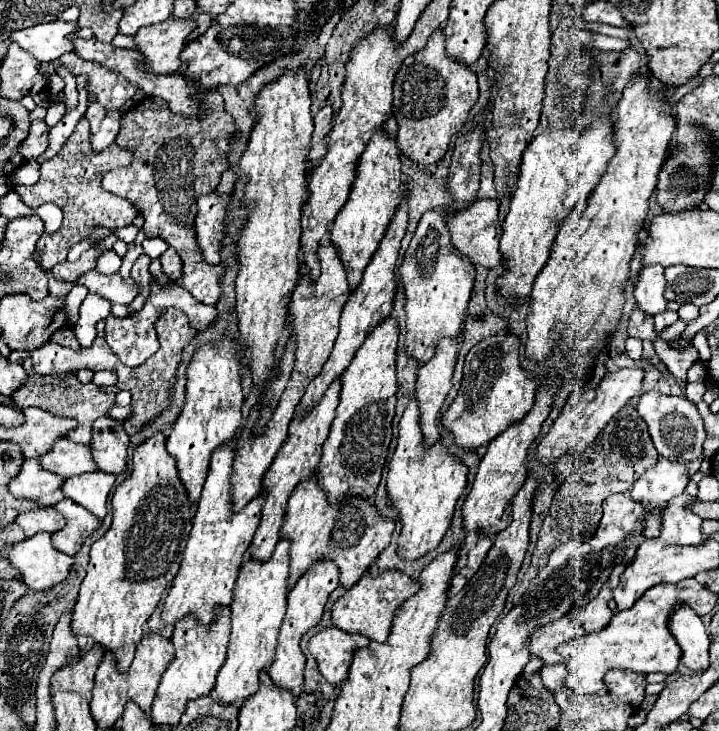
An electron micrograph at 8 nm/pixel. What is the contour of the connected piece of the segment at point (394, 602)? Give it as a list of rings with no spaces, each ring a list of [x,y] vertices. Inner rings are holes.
[[[367,570],[361,576],[361,580],[355,586],[351,586],[333,604],[333,608],[331,608],[333,626],[347,630],[347,632],[361,632],[375,642],[385,642],[389,636],[389,626],[391,626],[397,606],[401,606],[417,590],[419,590],[419,586],[407,574],[403,574],[399,570],[383,570],[377,574],[371,574],[371,570]]]

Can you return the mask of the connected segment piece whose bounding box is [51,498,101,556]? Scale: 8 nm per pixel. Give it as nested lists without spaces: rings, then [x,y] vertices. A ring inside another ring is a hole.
[[[63,498],[61,502],[55,504],[55,510],[63,514],[65,526],[57,530],[57,534],[51,534],[51,542],[59,552],[65,552],[69,556],[75,556],[79,548],[83,546],[85,538],[99,528],[99,518],[89,514],[83,506],[73,502],[71,498]]]

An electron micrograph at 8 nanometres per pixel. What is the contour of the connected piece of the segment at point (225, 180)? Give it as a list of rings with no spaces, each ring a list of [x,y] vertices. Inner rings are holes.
[[[231,170],[223,172],[223,176],[221,176],[221,182],[219,182],[219,186],[217,186],[217,194],[225,196],[227,192],[231,192],[231,190],[233,190],[233,184],[235,184],[235,180],[237,180],[237,174],[235,174],[235,172],[231,172]]]

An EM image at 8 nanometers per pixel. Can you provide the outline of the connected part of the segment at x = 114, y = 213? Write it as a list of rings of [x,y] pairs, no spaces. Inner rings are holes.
[[[83,118],[73,134],[69,136],[69,140],[63,144],[63,148],[59,150],[59,154],[51,160],[45,160],[41,164],[41,178],[37,184],[33,186],[13,186],[15,192],[19,192],[21,200],[37,210],[41,204],[45,202],[55,202],[55,206],[59,206],[63,210],[63,224],[57,232],[51,234],[43,234],[37,242],[37,260],[41,268],[51,270],[55,264],[65,262],[65,256],[69,252],[69,248],[77,242],[81,242],[83,238],[91,236],[93,230],[107,228],[107,230],[115,230],[121,226],[129,226],[133,222],[133,218],[139,214],[137,208],[123,200],[117,198],[115,194],[107,192],[101,188],[101,178],[105,172],[123,166],[125,162],[131,162],[131,154],[129,150],[123,150],[115,144],[111,144],[109,148],[105,148],[101,154],[93,154],[89,148],[89,122]]]

